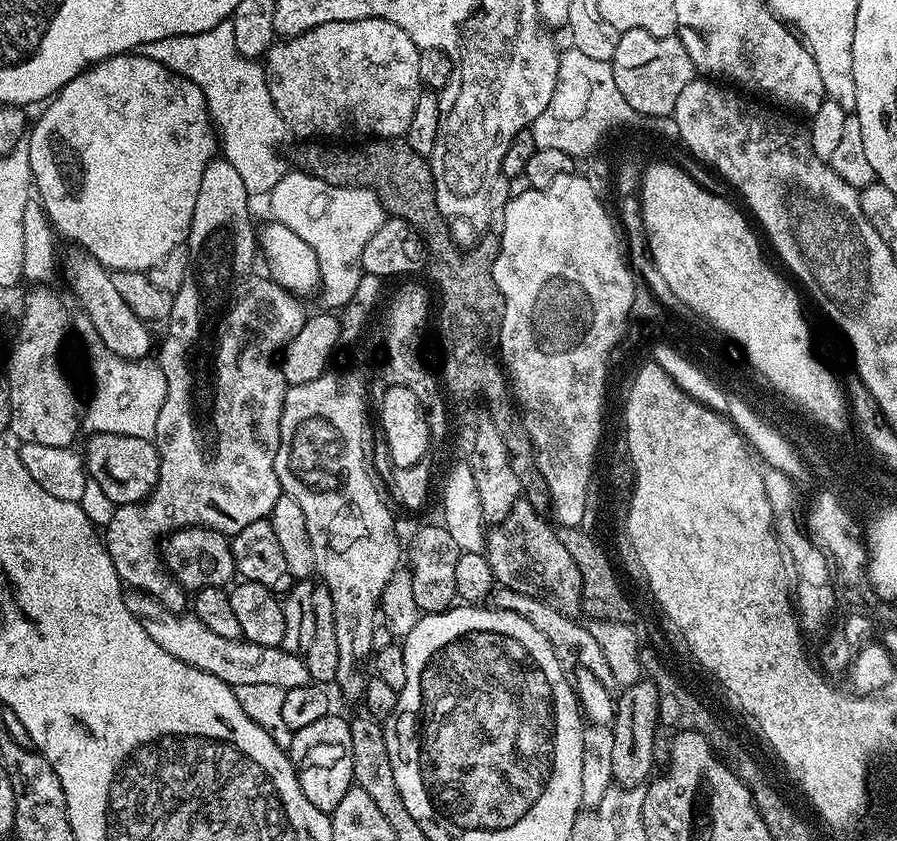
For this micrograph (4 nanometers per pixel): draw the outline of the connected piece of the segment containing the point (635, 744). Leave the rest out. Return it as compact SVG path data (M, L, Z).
M651 678L634 681L620 698L618 696L615 703L616 719L612 725L614 730L612 779L620 786L640 786L653 775L652 759L656 756L656 728L658 729L660 724L660 695L656 689L656 681Z

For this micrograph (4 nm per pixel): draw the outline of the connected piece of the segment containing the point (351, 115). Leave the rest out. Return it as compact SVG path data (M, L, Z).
M362 18L354 22L322 22L302 36L289 36L273 43L263 61L270 98L284 119L285 129L296 138L332 138L353 132L356 138L400 138L416 116L416 95L422 91L419 78L421 48L394 22Z

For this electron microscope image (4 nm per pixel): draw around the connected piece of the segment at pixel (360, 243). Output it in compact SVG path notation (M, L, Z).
M299 170L285 171L282 182L274 186L270 193L272 200L271 214L277 221L284 223L287 227L298 234L306 242L307 246L312 246L314 254L317 255L318 266L320 267L320 288L324 292L325 309L340 310L344 304L349 302L354 295L354 290L358 287L359 278L362 273L360 267L360 255L369 238L384 225L386 213L380 205L380 200L371 188L343 188L322 182L322 178L314 178L310 174Z

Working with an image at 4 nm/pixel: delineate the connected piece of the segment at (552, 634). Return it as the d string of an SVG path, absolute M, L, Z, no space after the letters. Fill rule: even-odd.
M499 586L493 589L490 604L491 607L498 608L502 612L513 612L526 618L526 622L530 622L530 626L534 626L534 630L539 630L546 637L546 642L550 642L550 646L561 664L571 666L573 669L585 668L590 670L590 674L594 674L594 678L598 678L598 682L607 686L614 685L616 680L615 674L612 673L615 672L614 666L602 650L599 636L591 627L587 628L586 625L579 624L581 622L579 619L562 614L557 608L538 598L530 598L530 594L518 594L518 590Z

